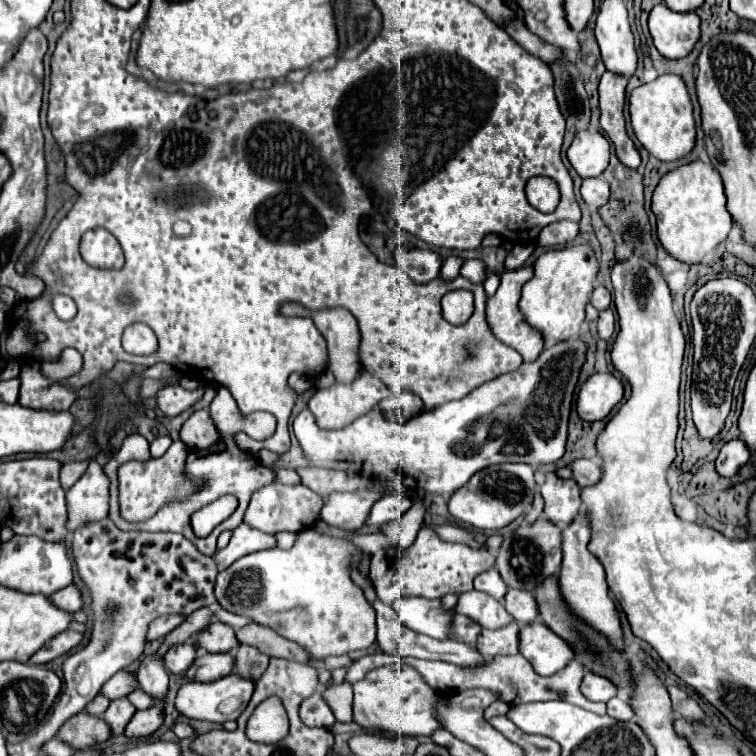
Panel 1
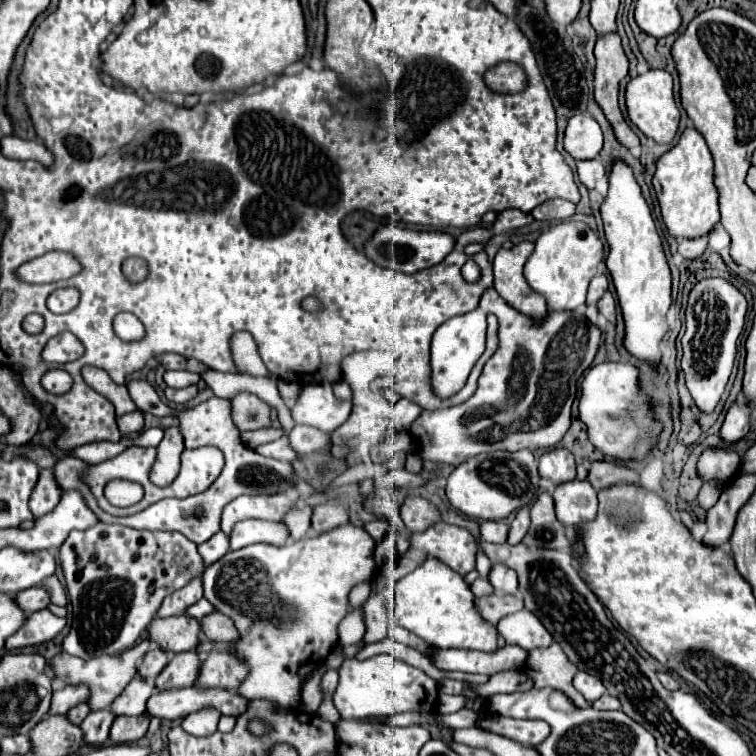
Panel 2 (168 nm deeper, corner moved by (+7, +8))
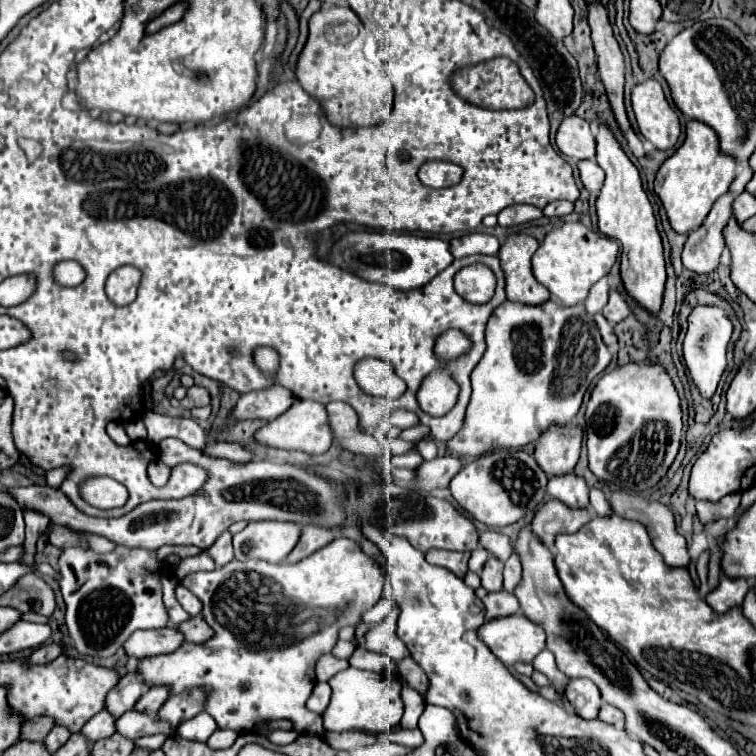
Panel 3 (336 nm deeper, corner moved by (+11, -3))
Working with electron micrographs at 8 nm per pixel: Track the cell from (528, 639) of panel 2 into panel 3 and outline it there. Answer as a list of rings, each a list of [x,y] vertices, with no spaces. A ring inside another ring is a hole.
[[[523,612],[485,620],[477,628],[477,634],[505,666],[517,662],[531,664],[545,648],[545,630],[533,624]]]

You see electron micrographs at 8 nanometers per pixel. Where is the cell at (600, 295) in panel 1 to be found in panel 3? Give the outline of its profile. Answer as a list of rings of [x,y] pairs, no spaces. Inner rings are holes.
[[[601,278],[599,282],[595,282],[591,286],[589,298],[585,300],[585,308],[589,314],[597,314],[603,310],[603,306],[607,304],[607,296],[609,296],[609,286],[607,286],[607,278]]]

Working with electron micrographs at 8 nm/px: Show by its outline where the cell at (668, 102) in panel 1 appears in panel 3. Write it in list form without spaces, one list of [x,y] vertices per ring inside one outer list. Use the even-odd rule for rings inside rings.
[[[657,80],[637,84],[631,92],[631,102],[641,134],[659,150],[673,148],[681,134],[681,124],[665,98],[661,84]]]

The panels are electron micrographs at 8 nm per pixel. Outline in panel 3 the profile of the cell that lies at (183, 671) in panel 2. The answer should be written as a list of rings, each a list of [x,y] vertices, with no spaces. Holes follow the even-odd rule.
[[[161,686],[161,688],[147,688],[141,694],[141,698],[137,700],[135,710],[137,712],[145,712],[145,714],[155,714],[167,698],[169,698],[169,688],[165,688],[165,686]]]

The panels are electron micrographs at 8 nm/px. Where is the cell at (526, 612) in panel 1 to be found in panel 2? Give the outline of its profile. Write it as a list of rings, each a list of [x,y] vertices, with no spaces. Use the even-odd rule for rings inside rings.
[[[493,565],[489,573],[489,583],[495,587],[495,593],[515,595],[517,593],[517,573],[505,565]]]

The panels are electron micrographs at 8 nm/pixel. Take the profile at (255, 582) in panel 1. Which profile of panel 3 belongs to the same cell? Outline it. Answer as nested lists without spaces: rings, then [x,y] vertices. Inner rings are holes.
[[[341,536],[295,564],[233,560],[217,570],[185,576],[179,584],[189,588],[203,602],[203,618],[215,630],[215,636],[203,644],[183,642],[177,652],[149,656],[139,660],[135,668],[131,666],[131,670],[135,670],[147,686],[167,686],[171,694],[183,694],[193,688],[209,690],[203,706],[221,730],[245,734],[261,722],[289,720],[297,734],[319,736],[325,732],[323,720],[305,706],[315,686],[317,656],[331,652],[337,642],[337,632],[343,626],[359,624],[363,612],[379,602],[387,584],[387,570],[373,556],[365,554],[355,540]]]

